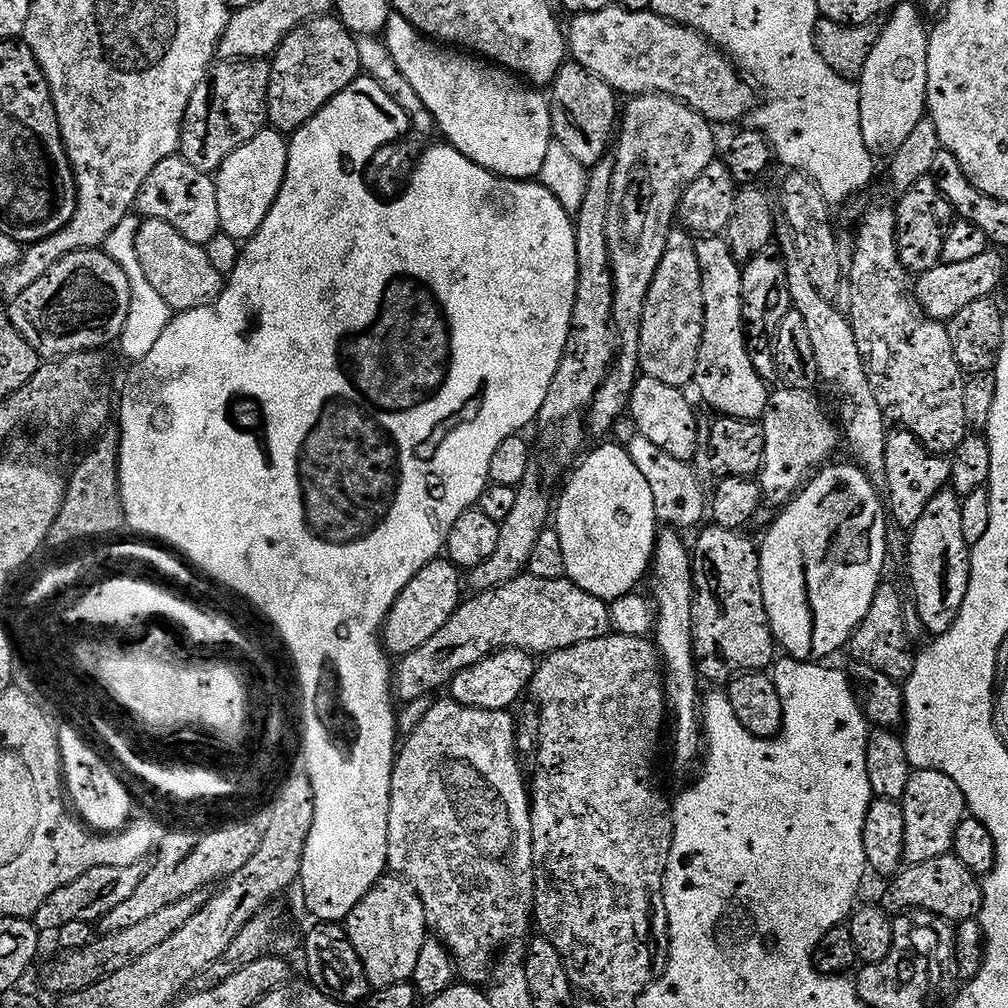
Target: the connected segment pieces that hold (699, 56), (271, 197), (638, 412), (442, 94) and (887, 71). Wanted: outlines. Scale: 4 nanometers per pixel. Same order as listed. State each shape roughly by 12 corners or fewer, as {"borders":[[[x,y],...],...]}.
{"borders":[[[615,6],[566,28],[617,93],[677,96],[716,126],[757,89],[696,28]],[[265,130],[214,179],[220,231],[247,242],[266,222],[288,165]],[[641,375],[635,431],[674,458],[695,461],[702,436],[685,393]],[[399,14],[382,39],[443,139],[508,180],[554,142],[539,87]],[[912,4],[858,74],[862,138],[891,157],[926,119],[928,38]]]}

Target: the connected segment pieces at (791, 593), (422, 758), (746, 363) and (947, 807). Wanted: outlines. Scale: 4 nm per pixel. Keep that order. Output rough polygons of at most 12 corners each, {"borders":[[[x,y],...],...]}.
{"borders":[[[821,467],[758,548],[772,635],[827,661],[889,559],[881,493]],[[436,700],[392,766],[388,868],[459,975],[534,924],[511,711]],[[727,239],[696,240],[704,329],[694,388],[759,421],[770,388],[744,337],[743,272]],[[933,768],[903,798],[904,859],[949,855],[964,821],[962,790]]]}

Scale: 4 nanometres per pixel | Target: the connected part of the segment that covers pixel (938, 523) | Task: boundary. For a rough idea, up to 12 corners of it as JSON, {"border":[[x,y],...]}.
{"border":[[939,492],[908,537],[908,576],[924,628],[954,626],[961,593],[948,556],[962,538],[961,497]]}

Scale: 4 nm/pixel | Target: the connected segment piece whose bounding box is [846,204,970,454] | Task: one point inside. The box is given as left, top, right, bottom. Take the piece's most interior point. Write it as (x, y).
(918, 380)

